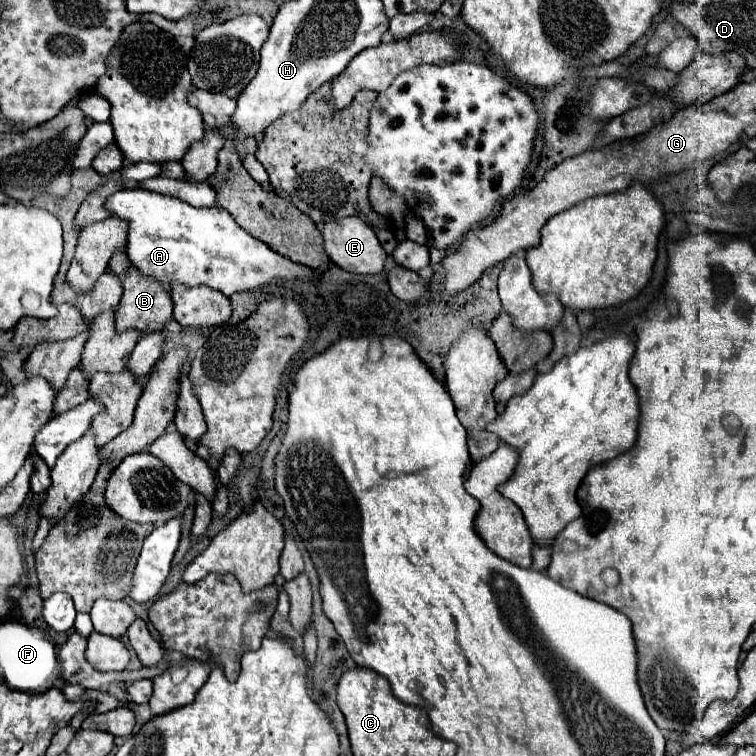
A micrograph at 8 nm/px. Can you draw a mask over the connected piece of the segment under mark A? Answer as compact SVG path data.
M121 189L109 195L105 201L107 211L117 217L127 221L129 231L127 231L127 257L129 261L141 271L145 277L153 277L159 281L165 291L171 291L173 281L181 285L207 285L215 291L221 291L225 297L231 297L235 293L243 293L255 287L261 287L273 279L295 279L295 277L311 277L315 271L301 265L293 263L291 259L275 253L269 249L263 241L255 239L249 235L245 229L237 225L237 221L225 211L223 207L193 207L177 197L161 195L155 191L145 191L145 189Z

